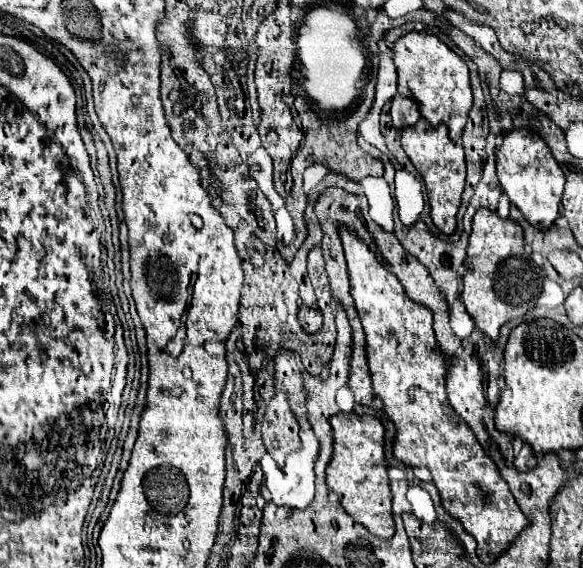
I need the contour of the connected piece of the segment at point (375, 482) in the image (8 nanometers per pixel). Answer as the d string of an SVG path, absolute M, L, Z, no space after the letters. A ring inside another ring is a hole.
M334 414L332 426L332 458L326 468L326 484L338 496L344 510L374 536L390 540L394 536L394 520L390 508L390 488L384 464L384 428L376 416L370 414Z

